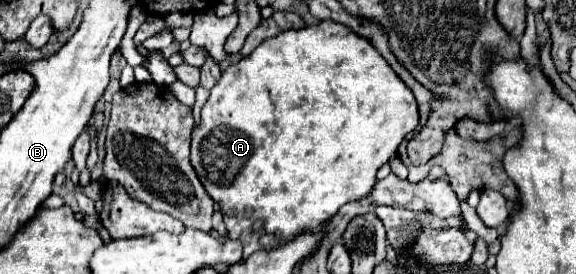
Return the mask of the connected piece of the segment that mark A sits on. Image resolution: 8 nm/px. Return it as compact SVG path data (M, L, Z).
M323 20L315 26L307 26L301 30L283 30L277 36L263 40L259 48L255 48L247 58L231 64L221 74L219 84L213 86L211 96L201 110L201 124L193 130L191 164L197 170L201 184L205 184L205 190L209 192L209 196L221 204L227 234L243 242L243 258L245 258L257 250L261 234L273 232L277 238L291 240L293 236L301 234L305 228L319 230L323 222L335 216L343 204L369 196L377 184L377 178L375 178L377 170L397 154L399 144L405 140L407 134L415 132L417 126L419 126L419 108L411 88L395 74L391 64L375 50L371 40L355 34L353 30L349 30L347 26L339 22Z

